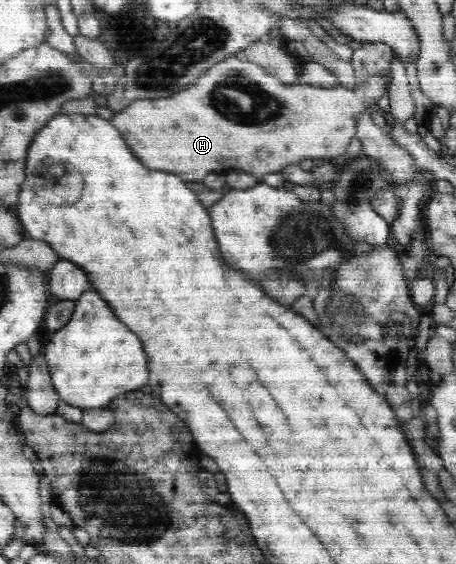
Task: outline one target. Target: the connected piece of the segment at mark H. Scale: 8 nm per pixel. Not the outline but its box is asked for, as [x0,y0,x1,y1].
[110,54,390,182]

